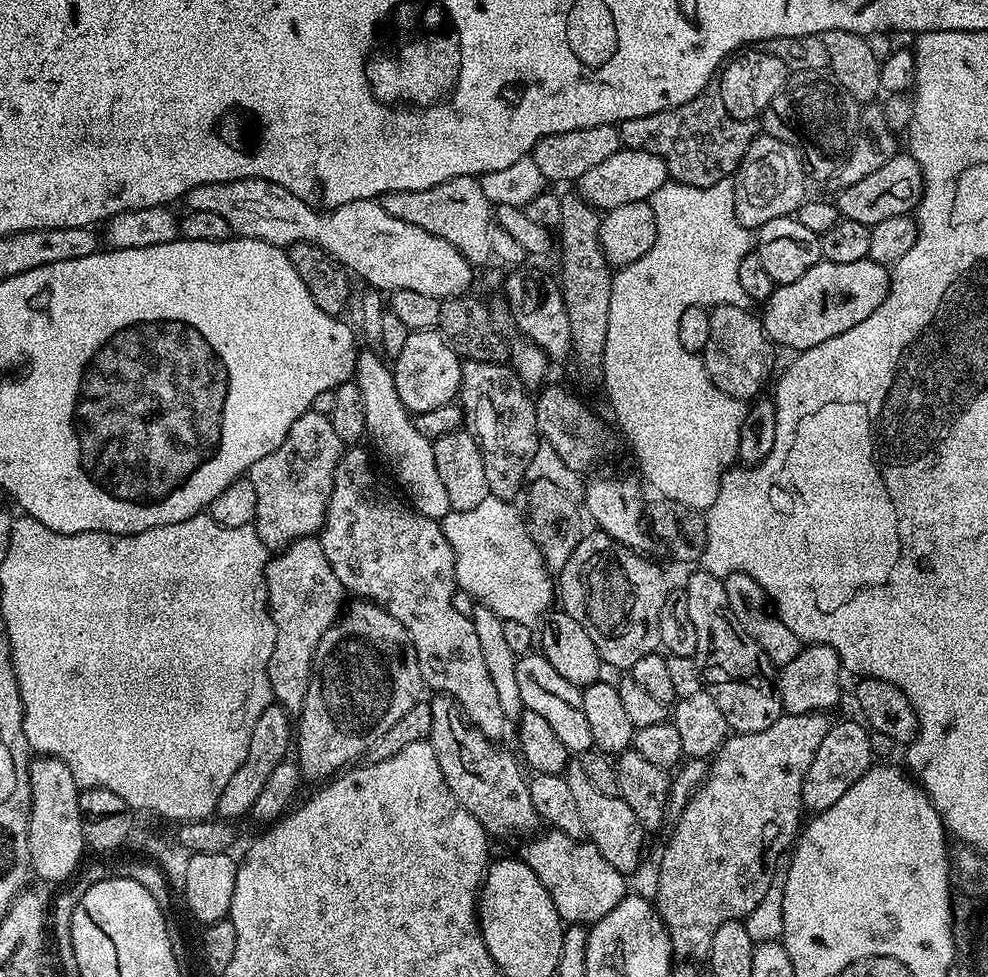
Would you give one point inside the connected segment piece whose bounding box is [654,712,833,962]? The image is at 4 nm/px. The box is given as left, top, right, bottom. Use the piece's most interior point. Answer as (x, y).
(725, 851)

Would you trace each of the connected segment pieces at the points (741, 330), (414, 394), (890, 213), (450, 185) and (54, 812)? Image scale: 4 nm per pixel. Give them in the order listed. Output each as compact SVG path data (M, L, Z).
M718 304L711 309L710 335L708 335L702 359L706 366L706 374L710 374L714 386L718 386L718 390L730 394L730 398L735 400L752 402L765 391L763 390L764 383L767 382L768 375L772 372L774 345L766 334L761 317L759 315L751 316L746 309L747 307L739 304Z
M439 331L409 332L406 338L406 346L402 346L402 354L394 357L391 365L394 374L394 386L398 386L398 398L407 406L408 411L415 414L426 410L438 410L438 406L446 406L457 399L460 390L460 366L462 360L456 351L448 345L447 340Z
M897 154L894 158L890 158L890 162L886 162L886 166L874 170L874 174L866 174L866 178L854 182L854 186L837 191L834 203L837 213L843 219L871 226L886 218L909 215L920 203L920 196L923 192L924 179L916 159L910 154Z
M475 176L450 178L446 182L438 182L438 186L430 186L430 190L398 190L386 192L378 202L390 218L398 218L398 222L410 222L410 226L418 226L454 246L467 258L469 264L489 263L492 260L490 250L490 230L494 227L494 206L482 194L482 186Z
M37 755L28 765L30 770L30 790L32 809L28 815L28 845L32 872L44 880L69 879L81 867L86 845L82 826L84 819L80 813L81 789L70 774L70 766L56 756Z

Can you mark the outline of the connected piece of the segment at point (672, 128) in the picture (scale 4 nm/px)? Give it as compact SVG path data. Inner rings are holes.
M709 86L690 102L658 114L630 118L619 124L620 143L625 148L646 150L666 162L669 177L686 186L714 186L735 177L736 167L758 135L756 120L737 120L726 110L719 87Z

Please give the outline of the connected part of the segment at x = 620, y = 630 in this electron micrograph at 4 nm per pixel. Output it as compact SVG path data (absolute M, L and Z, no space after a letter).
M592 530L592 533L581 535L574 552L558 572L558 604L586 634L594 641L601 661L612 668L631 670L638 658L657 651L661 647L658 634L658 614L662 614L662 602L666 602L670 591L664 572L644 554L630 549L610 538L605 532Z

